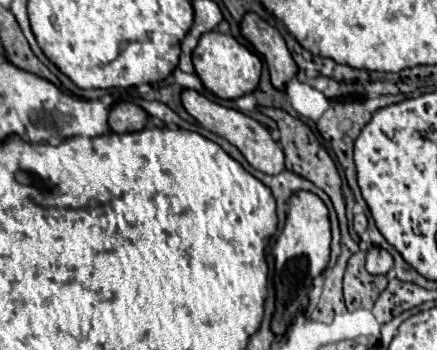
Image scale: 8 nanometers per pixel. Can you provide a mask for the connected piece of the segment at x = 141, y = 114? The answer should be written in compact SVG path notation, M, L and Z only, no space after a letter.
M118 102L112 110L110 110L110 128L118 134L124 134L124 132L138 132L146 126L148 122L148 114L132 104L132 102Z

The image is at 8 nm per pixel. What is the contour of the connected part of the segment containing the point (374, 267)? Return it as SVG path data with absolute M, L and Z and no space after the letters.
M372 246L368 250L368 258L366 258L366 270L370 274L388 274L388 270L394 266L394 258L382 250L382 248L376 248Z

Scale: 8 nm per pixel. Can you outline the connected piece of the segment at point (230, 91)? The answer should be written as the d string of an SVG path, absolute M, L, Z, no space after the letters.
M216 30L200 36L200 42L192 52L192 62L194 62L194 72L202 80L204 88L222 100L236 100L244 94L254 92L262 70L262 62L254 52L250 52L234 36L220 34Z

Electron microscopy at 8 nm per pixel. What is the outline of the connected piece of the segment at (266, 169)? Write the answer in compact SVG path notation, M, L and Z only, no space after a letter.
M184 90L182 92L182 104L188 110L188 114L192 114L204 128L208 128L210 132L226 138L230 144L234 144L244 154L244 158L248 160L248 164L252 168L256 168L264 174L272 174L272 176L284 170L284 152L282 152L282 148L272 140L270 132L262 124L252 120L250 116L246 116L238 110L220 106L216 102L210 102L202 94L198 94L196 90Z

